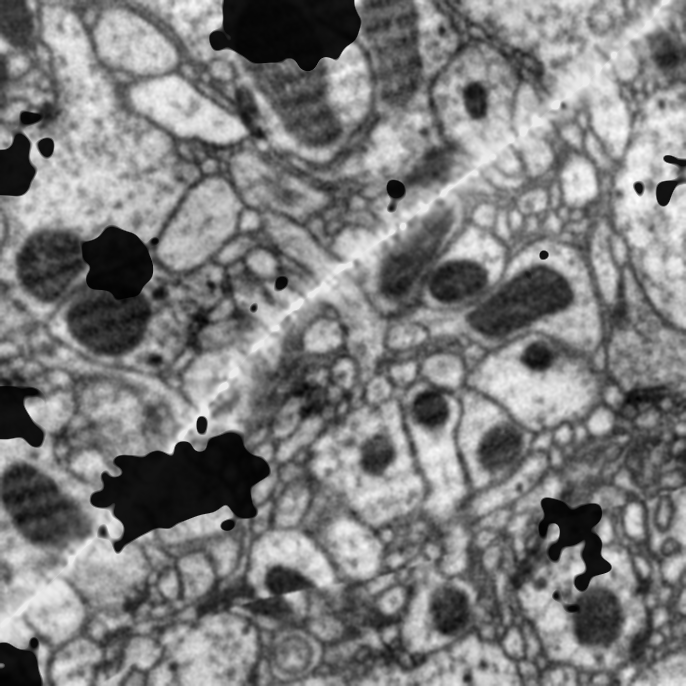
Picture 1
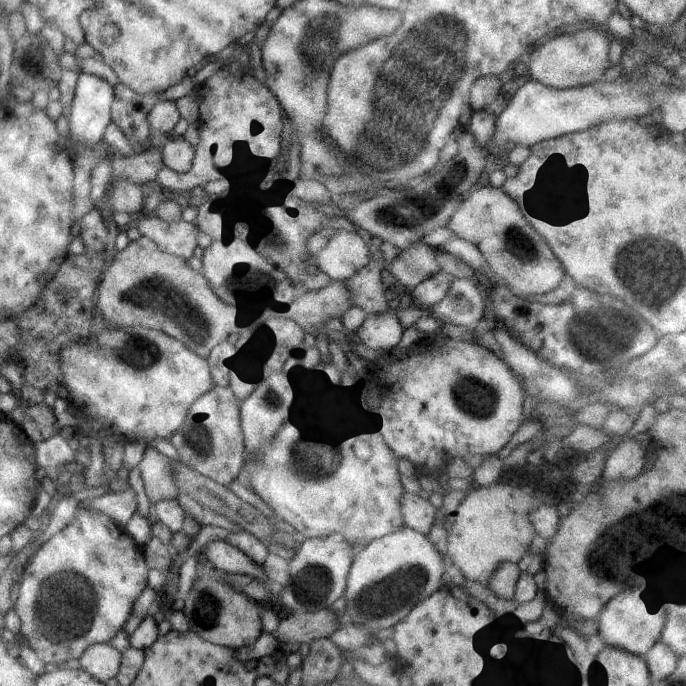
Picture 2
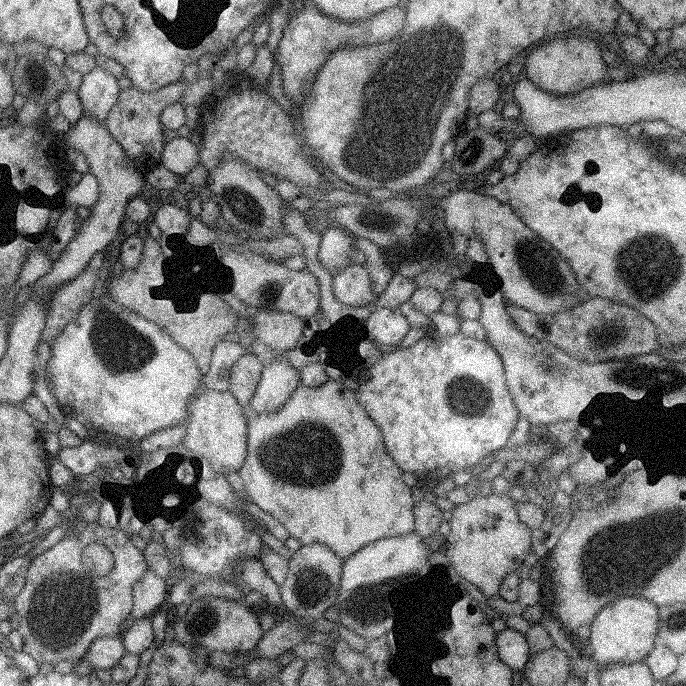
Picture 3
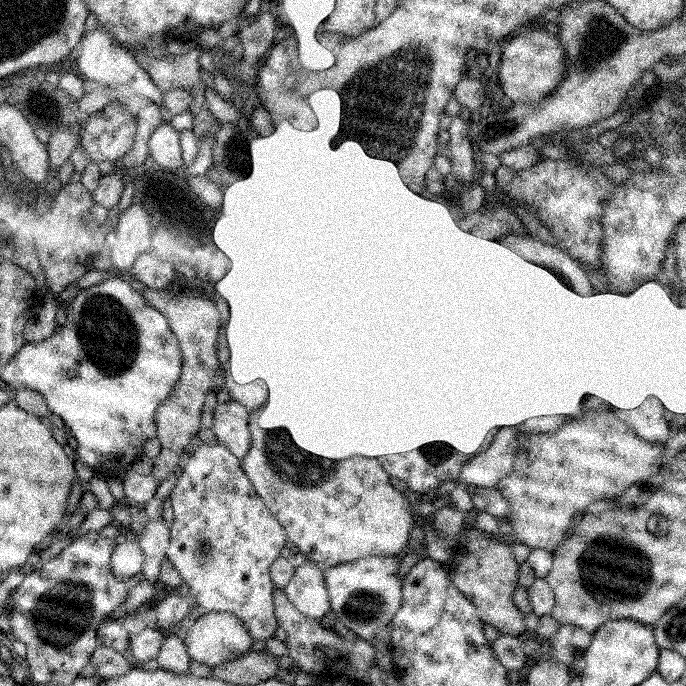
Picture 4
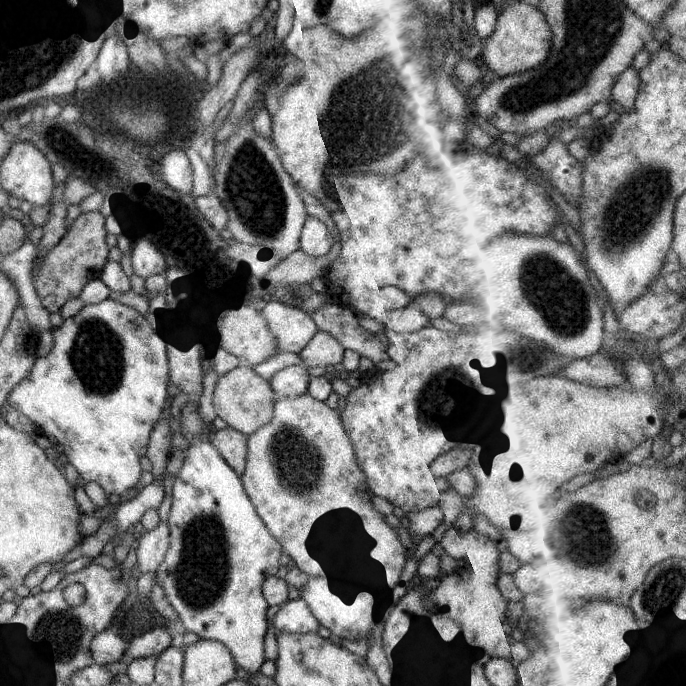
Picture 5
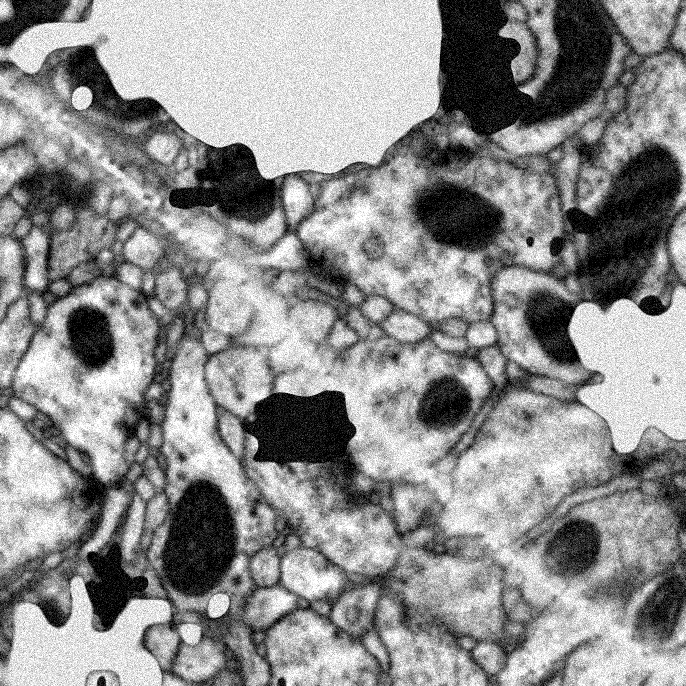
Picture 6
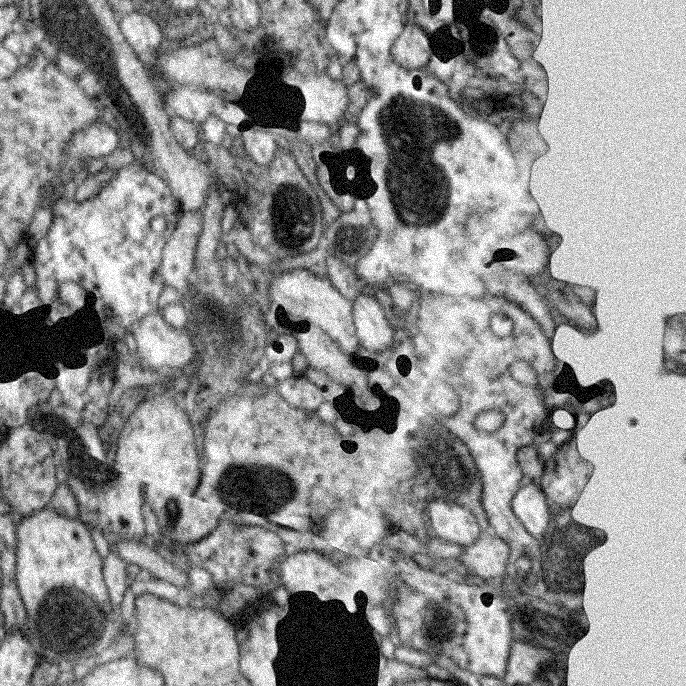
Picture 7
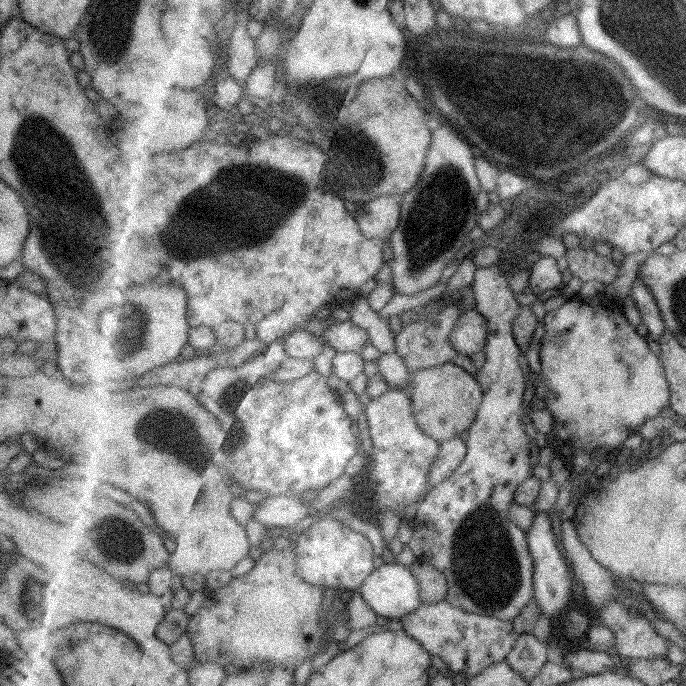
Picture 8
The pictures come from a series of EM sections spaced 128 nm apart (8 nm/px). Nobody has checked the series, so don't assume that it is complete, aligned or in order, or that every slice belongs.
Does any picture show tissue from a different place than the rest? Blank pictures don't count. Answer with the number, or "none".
7

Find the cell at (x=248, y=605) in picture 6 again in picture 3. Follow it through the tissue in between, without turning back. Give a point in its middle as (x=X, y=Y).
(x=313, y=574)

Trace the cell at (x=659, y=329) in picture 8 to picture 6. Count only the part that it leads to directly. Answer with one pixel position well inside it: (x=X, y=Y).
(x=36, y=243)

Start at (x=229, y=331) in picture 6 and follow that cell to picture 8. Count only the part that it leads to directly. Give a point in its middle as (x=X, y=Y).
(x=468, y=337)

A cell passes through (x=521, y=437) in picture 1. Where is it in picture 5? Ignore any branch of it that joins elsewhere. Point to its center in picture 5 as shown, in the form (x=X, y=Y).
(x=230, y=445)

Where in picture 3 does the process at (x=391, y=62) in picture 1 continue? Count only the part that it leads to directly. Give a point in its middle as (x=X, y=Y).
(x=306, y=42)

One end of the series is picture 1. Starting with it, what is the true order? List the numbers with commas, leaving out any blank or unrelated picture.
1, 2, 3, 4, 5, 6, 8

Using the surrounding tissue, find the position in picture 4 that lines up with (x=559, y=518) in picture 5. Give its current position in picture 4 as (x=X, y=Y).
(x=578, y=543)

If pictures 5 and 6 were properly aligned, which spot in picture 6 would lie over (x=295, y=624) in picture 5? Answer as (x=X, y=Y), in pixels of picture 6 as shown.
(x=293, y=605)

